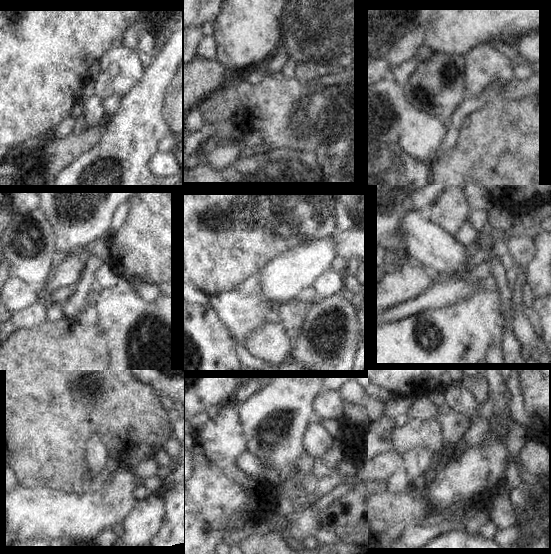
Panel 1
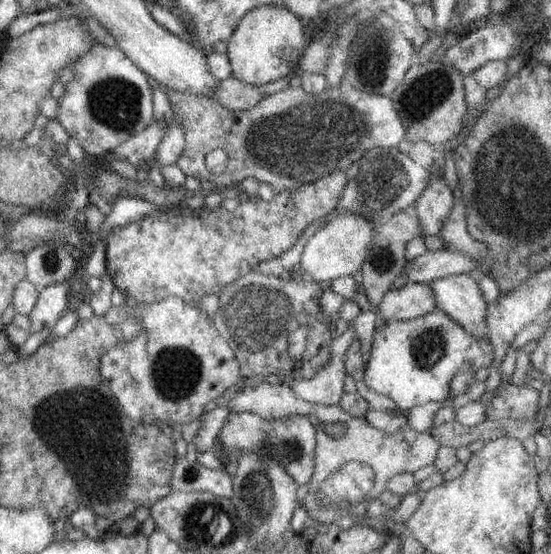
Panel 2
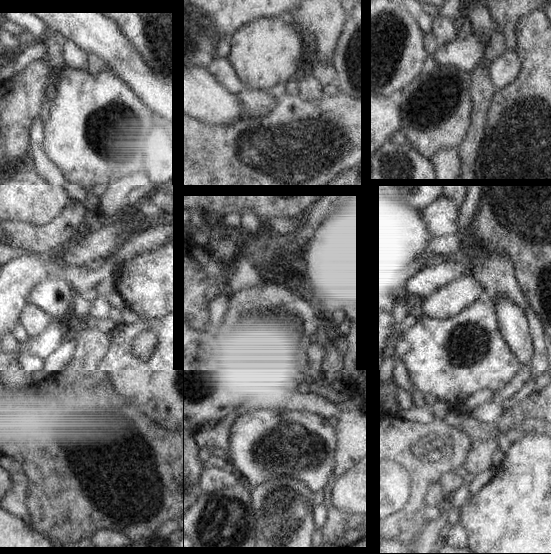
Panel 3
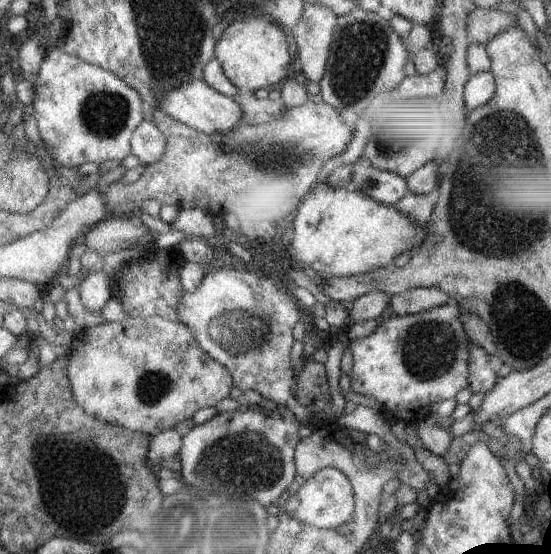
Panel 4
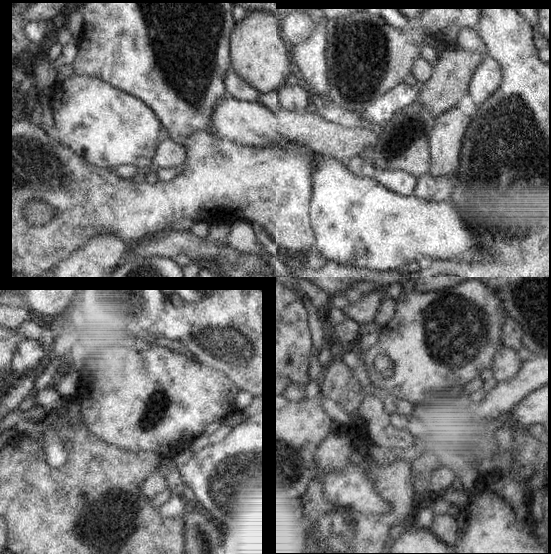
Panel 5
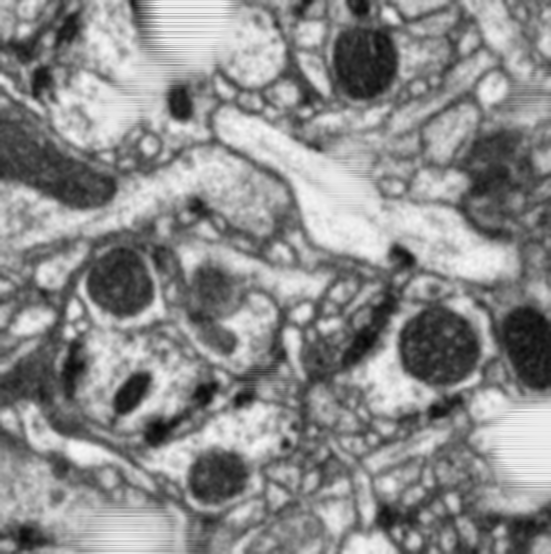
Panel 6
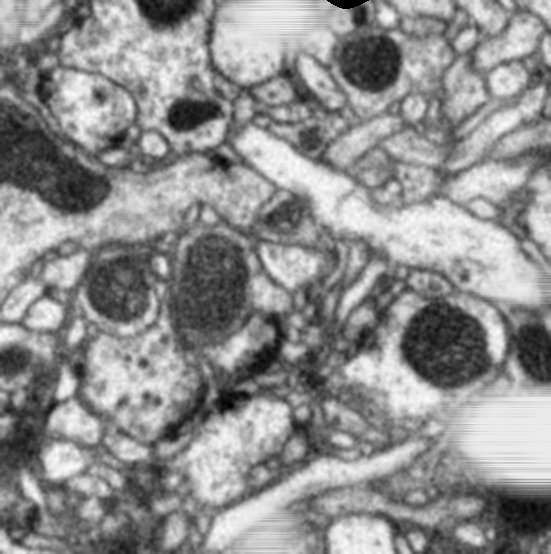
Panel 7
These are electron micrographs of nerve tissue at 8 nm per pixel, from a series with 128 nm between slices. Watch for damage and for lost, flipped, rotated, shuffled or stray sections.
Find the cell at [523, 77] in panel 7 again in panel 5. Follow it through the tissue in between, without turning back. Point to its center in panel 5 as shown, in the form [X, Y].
[485, 81]

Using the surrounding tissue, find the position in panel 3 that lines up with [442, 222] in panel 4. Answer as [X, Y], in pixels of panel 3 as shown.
[482, 211]

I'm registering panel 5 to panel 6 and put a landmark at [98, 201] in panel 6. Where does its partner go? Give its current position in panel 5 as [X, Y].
[124, 214]

